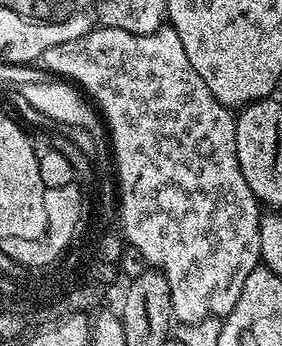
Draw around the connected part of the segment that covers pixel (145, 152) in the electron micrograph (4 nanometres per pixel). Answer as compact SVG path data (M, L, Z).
M102 25L96 26L87 35L77 37L73 41L65 41L65 45L49 45L41 60L44 72L70 81L78 85L93 100L94 106L101 112L107 127L111 130L109 147L113 152L114 173L117 176L117 196L119 217L122 223L122 238L127 238L138 256L144 258L148 268L160 271L169 281L169 297L171 298L171 314L180 324L200 323L206 319L222 320L237 305L237 297L241 297L241 289L245 285L245 277L260 266L261 237L259 236L259 220L261 204L253 197L253 189L245 181L245 173L241 173L241 165L237 161L237 137L235 136L235 115L232 108L221 105L213 93L209 93L209 85L201 81L201 73L189 65L189 57L185 57L185 49L181 46L181 37L169 25L152 35L125 33L125 29L113 29Z

